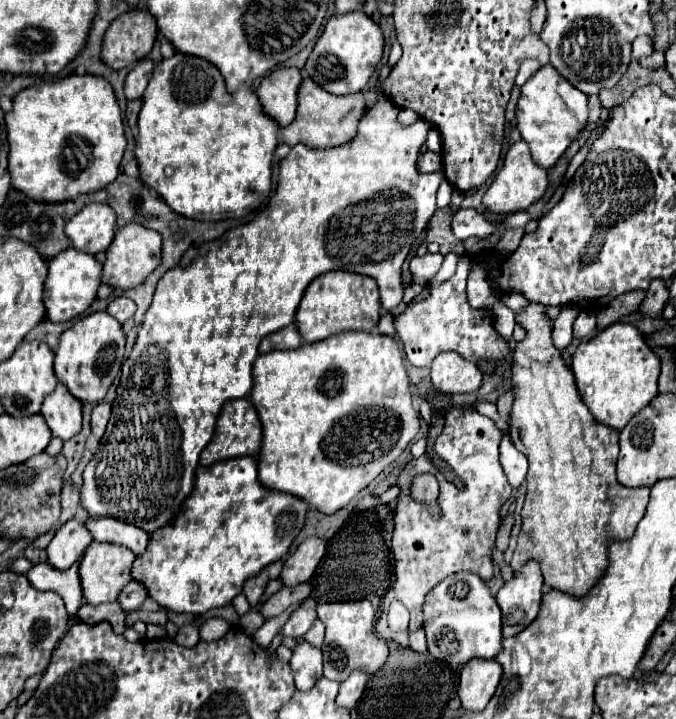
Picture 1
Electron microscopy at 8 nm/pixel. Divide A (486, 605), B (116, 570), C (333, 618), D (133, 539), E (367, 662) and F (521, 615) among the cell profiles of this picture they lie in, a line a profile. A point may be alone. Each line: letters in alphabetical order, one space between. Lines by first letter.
A
B
C E
D
F

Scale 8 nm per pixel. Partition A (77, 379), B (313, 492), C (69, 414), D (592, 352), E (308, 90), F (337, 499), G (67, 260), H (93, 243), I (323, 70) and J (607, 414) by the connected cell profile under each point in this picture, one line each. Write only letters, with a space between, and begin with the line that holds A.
A
B F
C
D J
E
G
H
I

